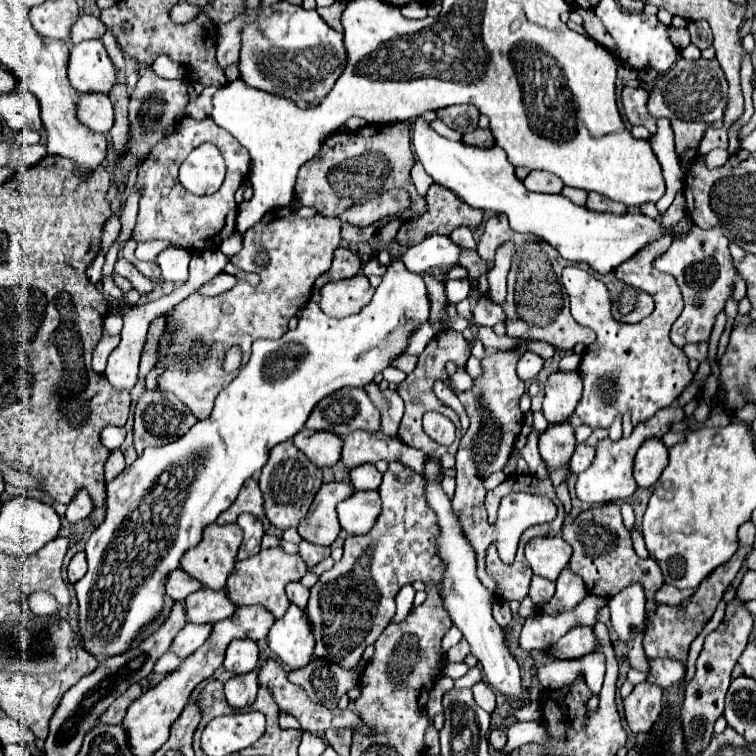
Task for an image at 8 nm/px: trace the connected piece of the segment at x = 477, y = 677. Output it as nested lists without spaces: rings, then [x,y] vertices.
[[[473,667],[463,677],[455,679],[455,687],[473,687],[479,681],[481,681],[481,671],[479,671],[479,667]]]

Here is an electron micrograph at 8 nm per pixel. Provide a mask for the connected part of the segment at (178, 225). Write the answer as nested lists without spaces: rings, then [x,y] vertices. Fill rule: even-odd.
[[[181,117],[175,125],[175,133],[161,143],[153,147],[149,157],[143,161],[139,169],[137,183],[141,185],[141,201],[139,201],[139,215],[137,225],[133,231],[133,237],[137,241],[149,241],[149,239],[165,239],[179,247],[189,249],[207,249],[207,247],[219,247],[223,239],[227,239],[235,231],[235,217],[237,217],[237,203],[233,199],[237,187],[243,183],[243,179],[249,175],[249,153],[233,141],[229,133],[225,133],[221,127],[213,123],[211,117],[205,117],[201,121],[195,121],[193,117]],[[201,141],[211,141],[221,151],[227,175],[221,185],[221,189],[213,195],[193,195],[189,193],[177,179],[177,169],[181,165],[181,155],[189,155],[191,147],[199,147]],[[231,215],[231,225],[227,223],[227,217]]]

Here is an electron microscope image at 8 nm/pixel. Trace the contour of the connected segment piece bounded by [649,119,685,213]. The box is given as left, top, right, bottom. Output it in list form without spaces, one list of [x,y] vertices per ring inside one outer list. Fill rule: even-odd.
[[[669,119],[657,121],[657,133],[649,139],[653,153],[659,161],[666,184],[665,195],[656,202],[656,207],[663,213],[673,202],[675,195],[684,189],[685,173],[681,170],[681,162],[675,152],[674,133]]]

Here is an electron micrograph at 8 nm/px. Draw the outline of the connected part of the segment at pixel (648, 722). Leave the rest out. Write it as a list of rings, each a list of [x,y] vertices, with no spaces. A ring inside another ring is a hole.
[[[645,681],[641,685],[635,685],[631,695],[623,699],[623,707],[629,729],[635,735],[649,733],[663,709],[663,691],[661,687]]]

